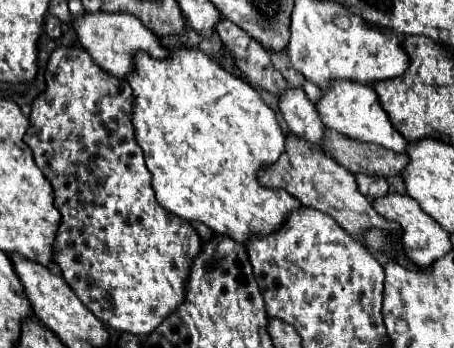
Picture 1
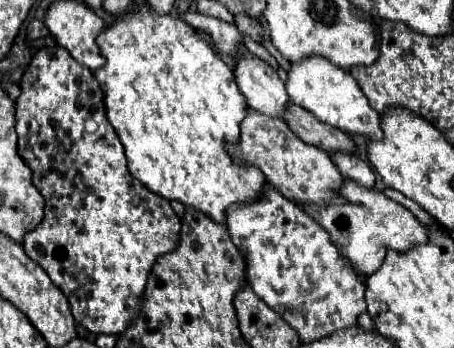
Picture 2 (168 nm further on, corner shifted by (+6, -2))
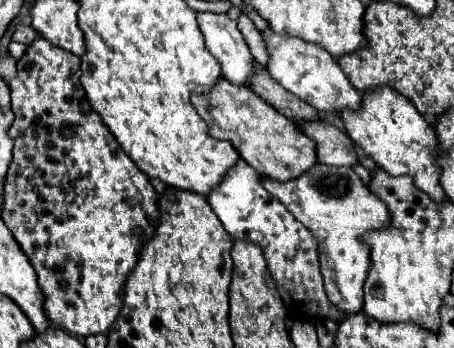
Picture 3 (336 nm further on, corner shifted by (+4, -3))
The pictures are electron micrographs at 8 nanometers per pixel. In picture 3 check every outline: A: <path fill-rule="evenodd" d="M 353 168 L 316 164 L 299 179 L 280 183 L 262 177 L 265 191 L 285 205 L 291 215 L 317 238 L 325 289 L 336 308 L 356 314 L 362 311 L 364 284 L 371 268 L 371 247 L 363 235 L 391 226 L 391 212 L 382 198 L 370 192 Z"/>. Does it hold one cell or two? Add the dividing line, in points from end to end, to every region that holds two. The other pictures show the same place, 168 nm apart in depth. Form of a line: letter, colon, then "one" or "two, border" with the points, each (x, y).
A: one

